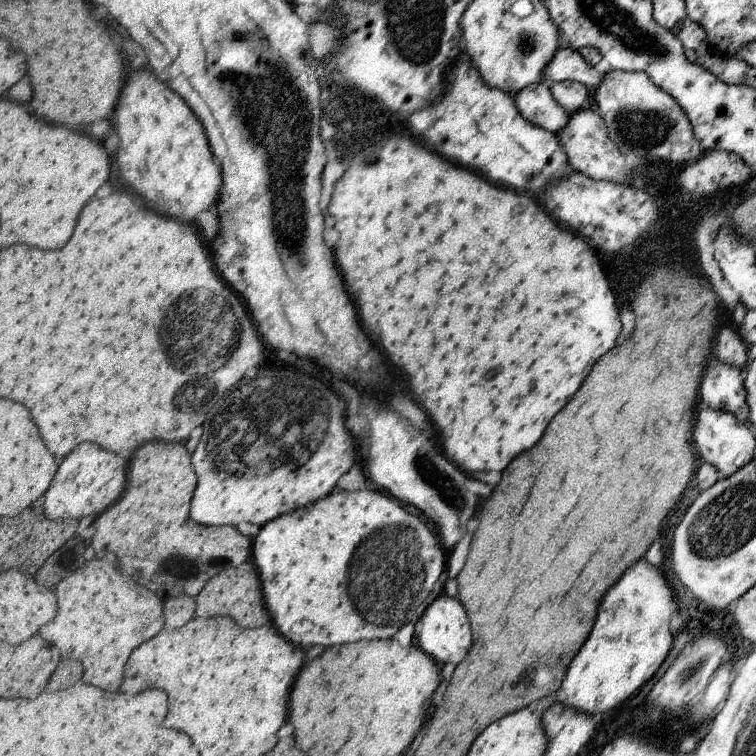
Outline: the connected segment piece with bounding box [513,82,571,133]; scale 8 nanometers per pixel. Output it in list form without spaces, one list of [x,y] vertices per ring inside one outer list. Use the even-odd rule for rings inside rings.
[[[542,82],[522,88],[513,97],[520,114],[532,124],[547,129],[548,132],[556,133],[564,130],[564,126],[570,120],[571,113],[564,110],[552,98],[550,89]]]

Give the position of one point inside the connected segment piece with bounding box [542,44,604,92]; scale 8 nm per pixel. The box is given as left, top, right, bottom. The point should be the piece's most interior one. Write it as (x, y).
(568, 64)

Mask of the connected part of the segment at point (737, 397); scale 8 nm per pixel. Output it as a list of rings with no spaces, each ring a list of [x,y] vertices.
[[[714,360],[704,372],[700,386],[702,400],[712,404],[714,410],[730,412],[740,422],[749,424],[749,406],[747,404],[747,387],[740,378],[741,368]]]

